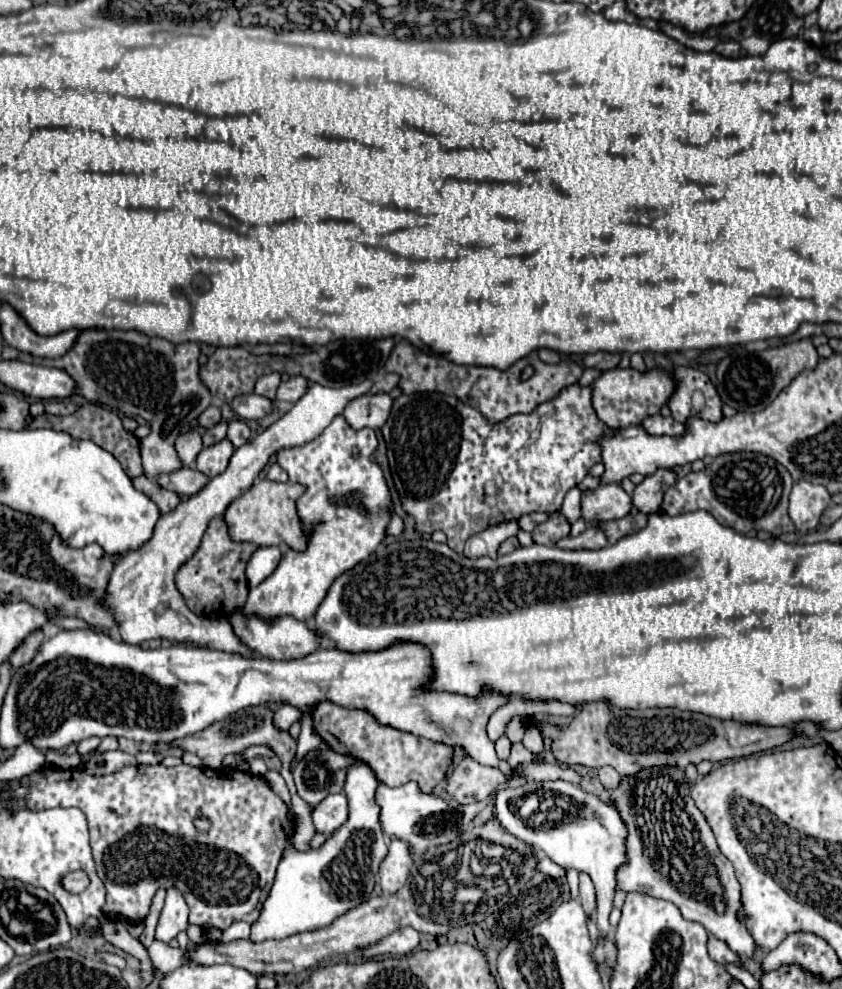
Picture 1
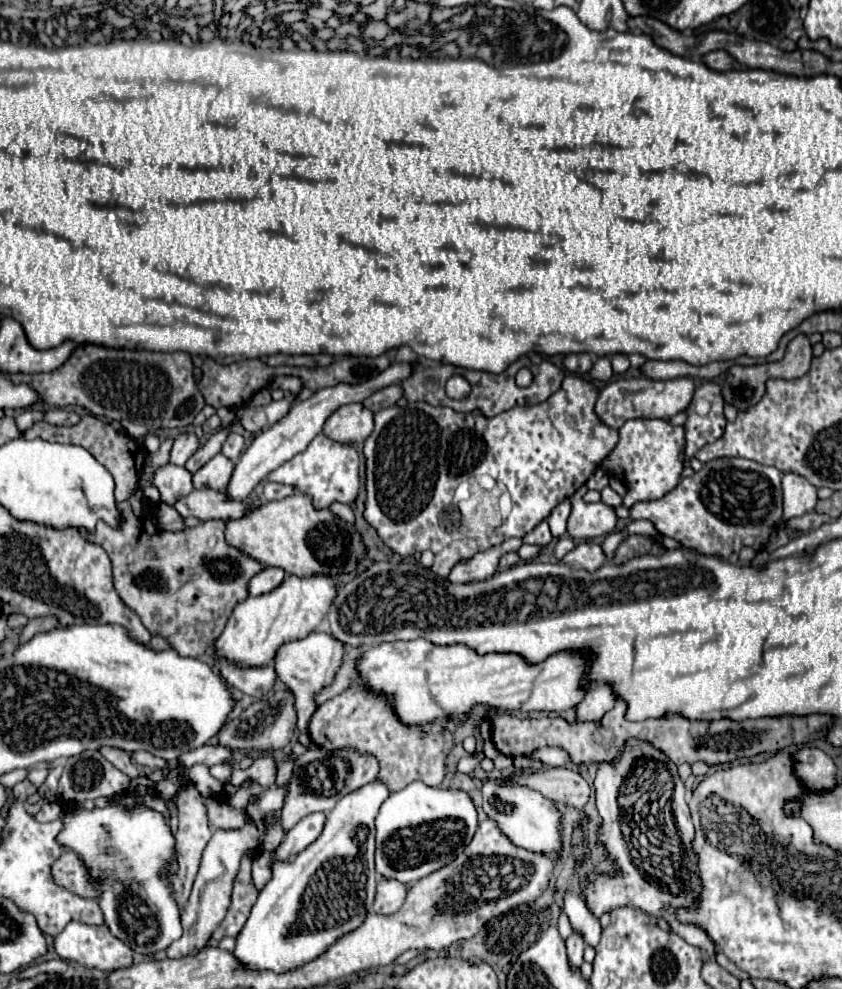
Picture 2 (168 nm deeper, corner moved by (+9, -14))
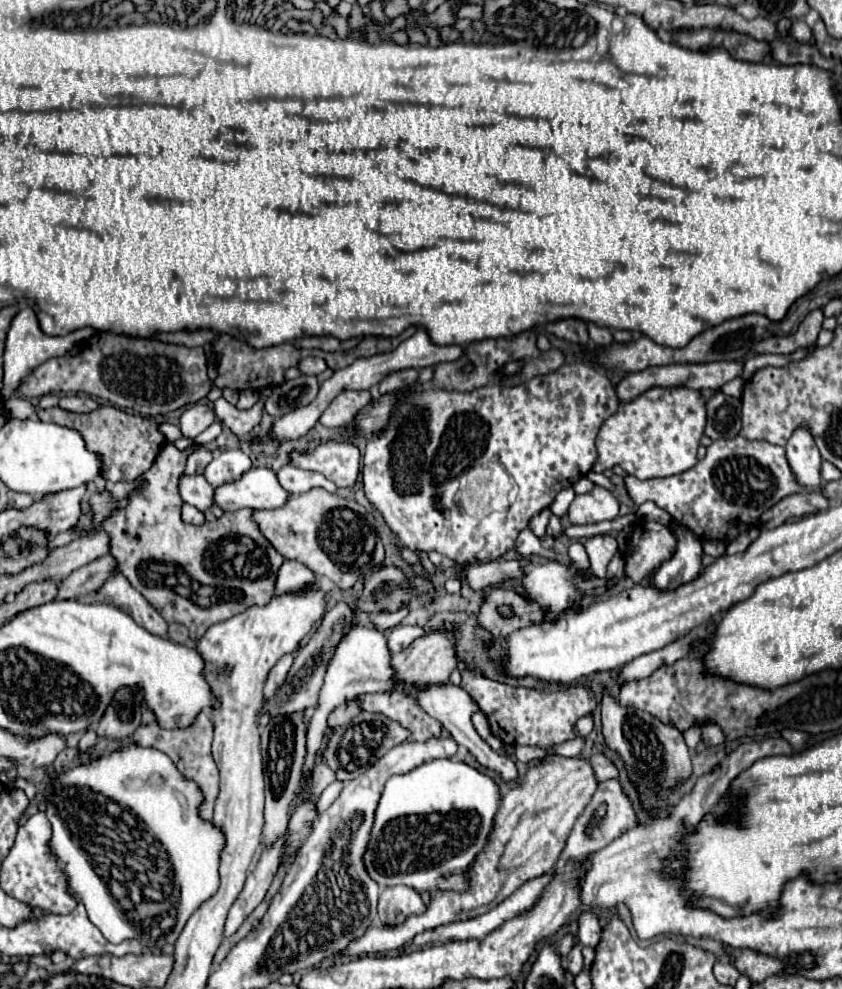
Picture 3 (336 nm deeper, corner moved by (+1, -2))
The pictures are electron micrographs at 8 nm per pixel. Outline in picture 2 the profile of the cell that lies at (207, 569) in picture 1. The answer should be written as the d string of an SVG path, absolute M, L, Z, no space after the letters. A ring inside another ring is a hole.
M137 488L137 492L131 494L127 500L117 502L117 510L121 514L121 522L115 528L105 522L97 522L93 532L79 528L79 534L87 542L99 544L109 554L113 570L115 570L117 594L131 610L139 614L143 626L153 636L167 638L181 656L199 658L207 654L211 644L221 636L233 608L249 596L249 580L257 572L261 572L265 566L257 562L255 558L243 554L241 550L233 548L231 544L227 544L225 534L223 534L225 522L221 520L207 520L183 532L161 530L155 522L155 516L151 516L155 514L157 506L145 498L141 488Z

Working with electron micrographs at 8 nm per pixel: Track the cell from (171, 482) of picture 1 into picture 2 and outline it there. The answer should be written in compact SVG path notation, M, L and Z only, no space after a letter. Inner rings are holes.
M203 488L203 490L193 490L187 498L179 500L175 504L175 510L187 518L187 516L197 516L199 520L239 520L243 518L249 510L259 508L263 500L259 496L247 498L247 500L231 500L227 494Z

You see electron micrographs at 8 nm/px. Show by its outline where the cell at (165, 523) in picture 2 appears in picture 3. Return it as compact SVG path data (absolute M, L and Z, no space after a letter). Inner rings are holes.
M183 504L183 522L197 526L197 524L203 524L203 522L205 522L205 516L203 516L203 512L199 512L195 506Z

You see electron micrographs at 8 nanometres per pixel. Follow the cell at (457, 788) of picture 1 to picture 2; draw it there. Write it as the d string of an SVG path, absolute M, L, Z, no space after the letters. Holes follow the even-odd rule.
M547 766L539 772L517 772L517 774L513 776L513 780L517 784L529 786L551 800L571 804L579 810L589 802L591 788L589 788L587 780L575 770Z

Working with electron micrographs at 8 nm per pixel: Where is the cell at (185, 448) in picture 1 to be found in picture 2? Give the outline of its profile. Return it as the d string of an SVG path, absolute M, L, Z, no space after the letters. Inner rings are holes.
M189 432L189 434L179 434L173 440L173 448L171 448L171 464L175 466L183 466L187 462L187 458L199 448L199 438Z

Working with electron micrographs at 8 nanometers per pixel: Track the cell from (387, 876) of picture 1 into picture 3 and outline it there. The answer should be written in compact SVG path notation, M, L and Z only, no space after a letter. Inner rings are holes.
M403 884L395 888L381 888L379 894L379 918L383 924L397 924L403 922L411 914L425 912L425 904L413 888Z

